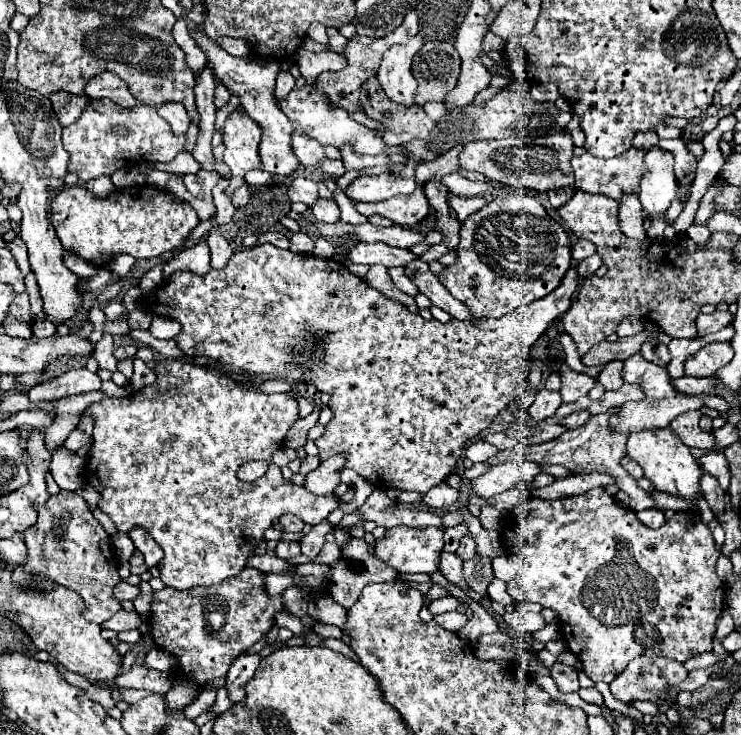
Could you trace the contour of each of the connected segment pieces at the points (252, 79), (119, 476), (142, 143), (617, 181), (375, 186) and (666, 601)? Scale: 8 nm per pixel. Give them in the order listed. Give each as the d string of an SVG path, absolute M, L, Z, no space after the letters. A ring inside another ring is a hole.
M195 31L193 39L197 41L197 45L207 53L207 57L211 59L215 73L219 77L219 81L223 81L223 85L229 89L231 95L239 97L241 107L245 109L245 113L255 119L261 129L263 129L263 137L259 143L259 157L261 157L261 171L273 173L273 183L271 185L285 185L287 177L291 177L297 167L299 167L299 159L293 153L291 147L291 135L293 135L293 125L289 123L289 119L283 115L283 111L279 109L273 89L275 89L275 77L279 73L279 65L271 59L259 59L259 57L233 57L229 53L225 53L217 43L213 43L209 37L205 37L205 33Z
M161 359L153 371L157 381L131 397L107 397L87 407L85 413L95 419L95 429L83 477L99 491L99 509L111 517L117 531L129 533L133 527L141 527L163 549L165 555L157 567L159 577L167 587L185 591L197 585L217 585L227 577L237 575L247 565L273 519L293 513L303 523L317 525L337 509L335 495L317 497L305 487L285 485L281 469L275 463L269 463L267 473L253 483L237 479L237 471L243 463L255 459L269 461L283 445L283 439L299 413L297 401L291 395L269 395L259 391L257 385L243 387L241 381L185 359Z
M111 99L91 101L77 123L63 129L63 147L69 153L69 171L83 183L117 169L135 167L137 161L171 161L185 147L183 135L173 135L169 123L149 105L137 103L131 109L115 105Z
M655 131L638 132L629 153L623 153L621 157L603 159L603 157L593 157L591 153L583 153L579 157L573 157L571 165L573 165L573 173L575 173L575 189L587 191L587 193L601 193L601 195L607 195L607 197L619 201L625 191L637 189L639 179L643 177L643 169L645 169L643 157L658 141L659 137Z
M389 173L377 175L377 177L361 175L349 183L349 187L345 189L345 195L353 203L377 203L377 201L385 201L385 199L401 195L401 193L403 195L413 193L417 187L419 185L415 183L413 177L411 179L393 179L393 177L389 177Z
M595 487L589 489L581 495L573 495L573 497L563 497L563 499L539 499L539 497L523 497L521 503L509 513L505 515L505 523L501 529L501 539L503 539L503 547L509 555L515 557L519 571L517 577L513 581L509 581L509 595L513 597L513 601L535 601L543 607L549 607L553 611L559 613L561 619L561 635L569 647L569 651L573 651L581 663L583 673L591 679L591 681L605 681L611 683L625 667L631 659L647 655L647 657L669 657L675 659L679 663L685 663L687 659L711 651L713 649L713 635L715 635L715 621L723 611L723 587L725 583L717 577L715 573L715 563L719 557L719 549L715 547L715 539L711 535L711 529L703 523L697 521L697 525L693 525L693 529L685 529L689 517L685 517L685 513L675 513L675 517L671 517L663 527L659 529L649 529L645 525L641 525L641 521L637 519L637 515L629 509L623 507L615 501L613 495L605 493L603 487Z

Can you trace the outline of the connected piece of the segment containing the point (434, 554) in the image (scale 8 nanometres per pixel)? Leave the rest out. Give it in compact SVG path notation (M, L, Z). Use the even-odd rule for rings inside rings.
M387 529L383 539L375 539L375 555L399 573L433 573L443 549L443 529Z

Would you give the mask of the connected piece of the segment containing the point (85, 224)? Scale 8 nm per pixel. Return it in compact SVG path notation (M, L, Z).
M147 183L115 189L107 197L95 197L85 185L75 185L59 191L51 201L51 225L63 249L73 251L95 267L105 267L121 253L135 259L151 259L173 251L183 245L197 223L197 213L187 203Z

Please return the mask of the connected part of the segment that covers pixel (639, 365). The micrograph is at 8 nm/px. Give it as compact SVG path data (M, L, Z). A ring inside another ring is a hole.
M635 353L623 363L621 377L629 385L639 385L649 399L663 399L677 395L677 389L673 389L667 369L649 363L647 359L641 357L641 353Z

